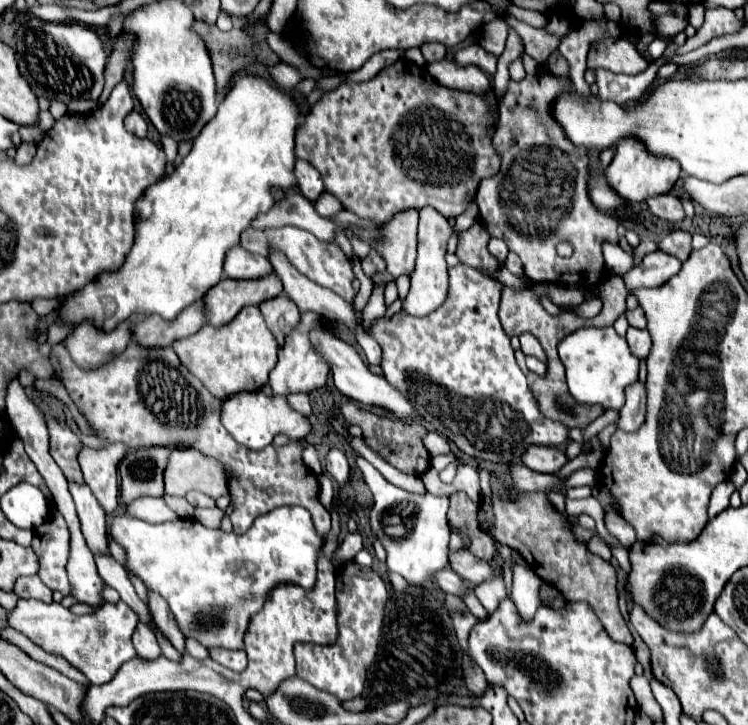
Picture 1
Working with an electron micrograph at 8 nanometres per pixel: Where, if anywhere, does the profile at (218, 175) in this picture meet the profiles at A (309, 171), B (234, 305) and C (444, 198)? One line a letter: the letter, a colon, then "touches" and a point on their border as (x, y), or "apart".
A: touches (295, 174)
B: touches (213, 286)
C: touches (294, 138)

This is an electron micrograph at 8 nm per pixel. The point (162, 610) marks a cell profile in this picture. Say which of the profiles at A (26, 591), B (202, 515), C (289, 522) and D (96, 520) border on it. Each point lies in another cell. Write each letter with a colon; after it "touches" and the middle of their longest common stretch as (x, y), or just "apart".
A: apart
B: apart
C: touches (170, 610)
D: apart

